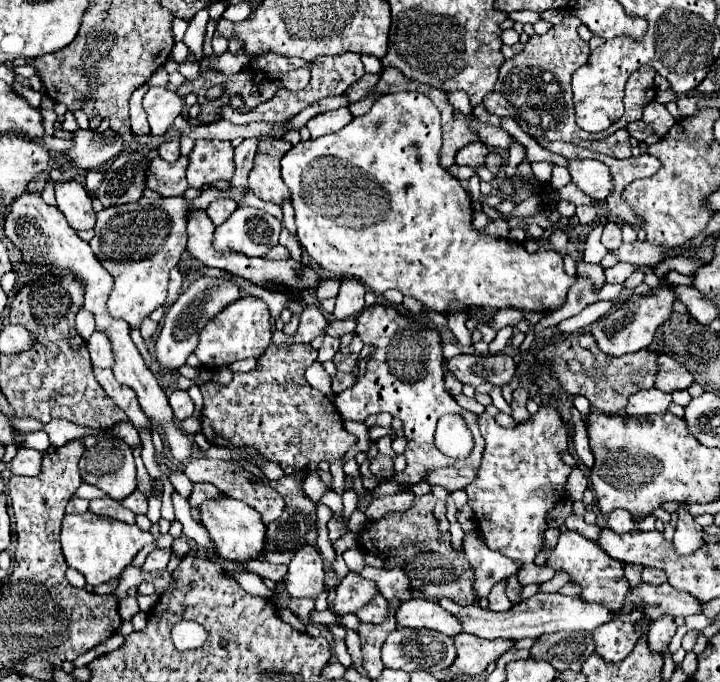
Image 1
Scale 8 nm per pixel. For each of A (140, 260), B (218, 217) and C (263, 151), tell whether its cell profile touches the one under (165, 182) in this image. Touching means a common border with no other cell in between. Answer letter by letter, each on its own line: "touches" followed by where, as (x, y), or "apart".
A: touches (172, 196)
B: apart
C: apart

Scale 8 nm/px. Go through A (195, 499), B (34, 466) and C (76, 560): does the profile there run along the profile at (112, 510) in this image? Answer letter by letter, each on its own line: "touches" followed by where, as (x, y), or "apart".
A: apart
B: apart
C: touches (111, 517)

